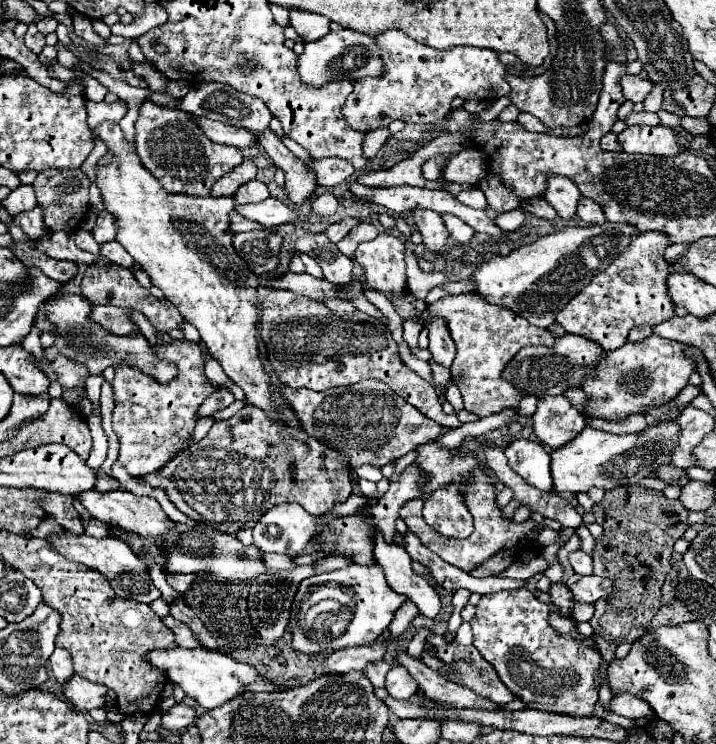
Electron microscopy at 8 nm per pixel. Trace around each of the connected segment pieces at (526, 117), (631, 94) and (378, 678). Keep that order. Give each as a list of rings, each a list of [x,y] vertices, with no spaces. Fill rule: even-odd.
[[[519,113],[519,117],[517,117],[517,121],[527,129],[527,131],[537,131],[537,133],[545,133],[549,127],[545,125],[545,123],[541,123],[539,119],[535,119],[533,115],[529,115],[529,113]]]
[[[627,75],[621,77],[621,87],[623,87],[623,95],[625,99],[637,103],[637,101],[645,101],[645,97],[653,91],[653,83],[649,79],[641,79],[637,75]]]
[[[379,661],[379,663],[367,665],[367,667],[365,667],[365,673],[369,675],[369,679],[371,679],[371,683],[373,683],[375,687],[383,687],[383,685],[385,685],[385,675],[387,675],[387,671],[389,671],[391,667],[393,667],[393,665],[387,663],[387,661]]]

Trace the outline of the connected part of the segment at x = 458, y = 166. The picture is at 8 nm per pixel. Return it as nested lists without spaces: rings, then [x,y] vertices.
[[[465,147],[459,153],[451,153],[441,173],[445,181],[459,185],[477,185],[485,175],[487,171],[483,169],[483,159],[479,157],[479,151],[471,147]]]

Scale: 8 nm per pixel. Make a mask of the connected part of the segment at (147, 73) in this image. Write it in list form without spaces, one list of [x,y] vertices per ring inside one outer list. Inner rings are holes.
[[[135,63],[135,65],[133,65],[133,71],[135,71],[137,77],[145,79],[145,81],[147,81],[147,87],[153,89],[153,91],[163,91],[165,85],[167,85],[167,79],[165,79],[157,69],[153,69],[153,67],[149,67],[149,65],[137,65],[137,63]]]

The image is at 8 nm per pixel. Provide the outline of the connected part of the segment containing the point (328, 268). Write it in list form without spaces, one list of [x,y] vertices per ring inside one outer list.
[[[305,235],[299,237],[295,243],[295,249],[299,253],[309,253],[311,257],[317,259],[317,263],[323,269],[323,275],[327,281],[335,285],[345,285],[351,281],[351,271],[353,271],[353,261],[345,257],[337,245],[327,243],[317,235]]]

